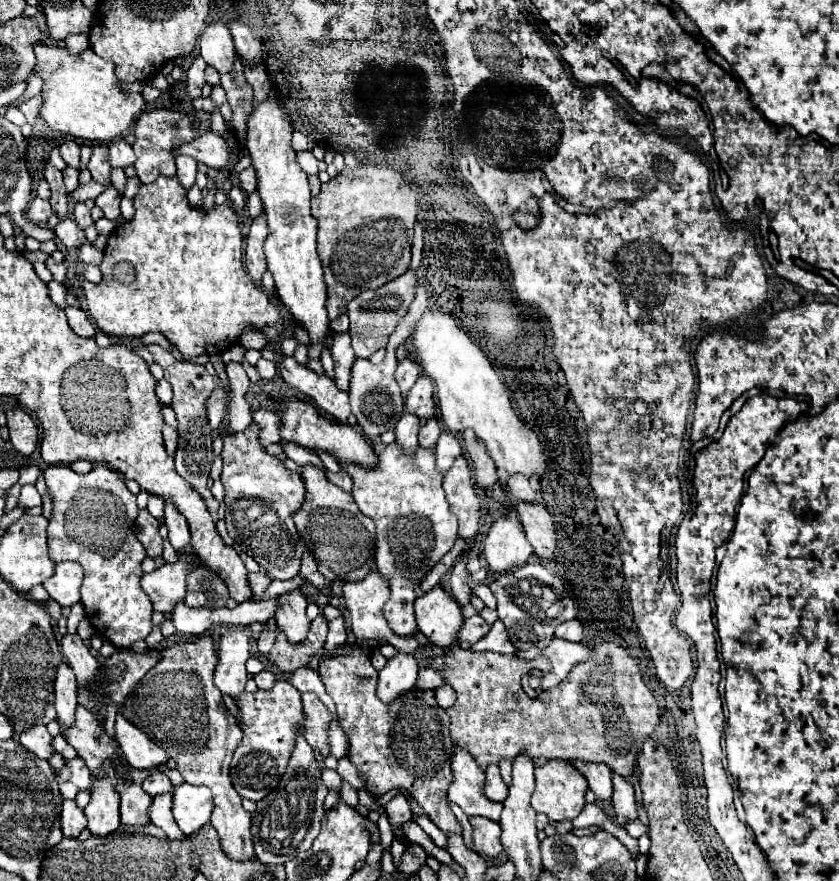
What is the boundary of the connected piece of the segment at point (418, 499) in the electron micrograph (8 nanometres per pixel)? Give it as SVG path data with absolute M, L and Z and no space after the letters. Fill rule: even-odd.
M373 438L373 448L379 456L379 464L373 470L365 470L357 464L341 464L341 468L353 478L353 498L363 514L373 518L377 526L377 570L389 576L391 598L383 608L389 628L397 636L415 636L417 620L413 614L413 602L417 598L417 578L425 576L457 540L457 518L449 512L449 504L443 492L443 476L435 468L435 454L419 448L413 458L407 458L395 444L385 446Z

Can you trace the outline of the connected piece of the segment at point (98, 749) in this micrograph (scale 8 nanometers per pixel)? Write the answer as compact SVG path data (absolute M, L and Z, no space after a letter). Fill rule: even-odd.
M77 706L75 724L69 730L61 730L61 734L67 738L67 742L77 750L77 754L83 758L91 774L97 774L105 762L113 766L117 778L125 784L133 784L131 772L133 768L125 764L121 754L115 752L115 738L111 738L103 724L89 712L85 706Z

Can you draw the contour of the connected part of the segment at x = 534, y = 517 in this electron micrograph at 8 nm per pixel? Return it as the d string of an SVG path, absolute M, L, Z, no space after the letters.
M517 502L515 510L527 534L527 540L541 558L553 558L555 554L555 528L551 514L537 502Z

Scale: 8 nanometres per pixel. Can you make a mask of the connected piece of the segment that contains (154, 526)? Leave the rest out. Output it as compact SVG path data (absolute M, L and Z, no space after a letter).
M141 508L137 518L137 540L145 546L147 556L157 558L163 552L163 538L159 534L159 520L149 514L147 508Z

